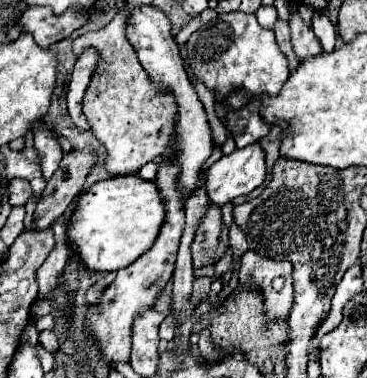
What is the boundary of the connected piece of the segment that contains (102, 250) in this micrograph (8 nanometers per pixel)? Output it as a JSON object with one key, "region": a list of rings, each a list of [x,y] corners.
{"region":[[[121,175],[111,177],[105,181],[95,183],[89,191],[85,191],[73,211],[73,217],[67,225],[67,237],[73,243],[73,249],[77,249],[77,255],[81,257],[81,263],[95,271],[117,271],[121,267],[127,267],[137,257],[141,257],[145,251],[153,247],[153,241],[157,241],[157,233],[161,231],[161,225],[165,221],[165,199],[161,197],[161,191],[155,181],[145,181],[137,175]]]}

